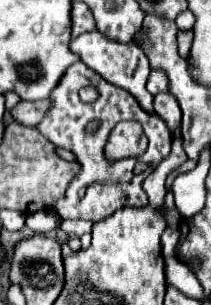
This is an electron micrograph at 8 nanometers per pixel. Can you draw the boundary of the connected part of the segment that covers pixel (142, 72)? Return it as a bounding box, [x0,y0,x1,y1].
[70,30,154,114]

